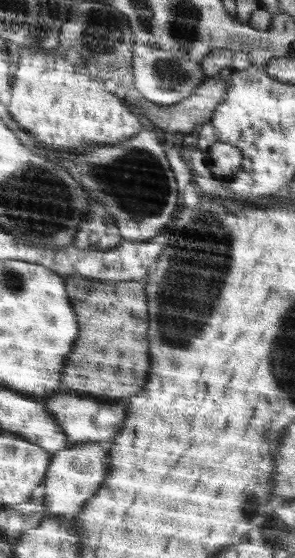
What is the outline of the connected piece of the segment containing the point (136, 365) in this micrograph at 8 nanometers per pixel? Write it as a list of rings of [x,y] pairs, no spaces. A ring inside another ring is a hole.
[[[81,275],[69,276],[69,296],[73,292],[73,308],[77,308],[77,320],[81,320],[81,336],[77,336],[77,344],[69,354],[69,364],[65,366],[65,384],[61,384],[61,392],[77,390],[81,394],[89,394],[94,398],[129,398],[141,392],[149,374],[150,352],[147,352],[147,296],[143,292],[143,282],[131,280],[124,282],[91,279]],[[79,290],[87,292],[87,300],[81,302],[75,293]]]

